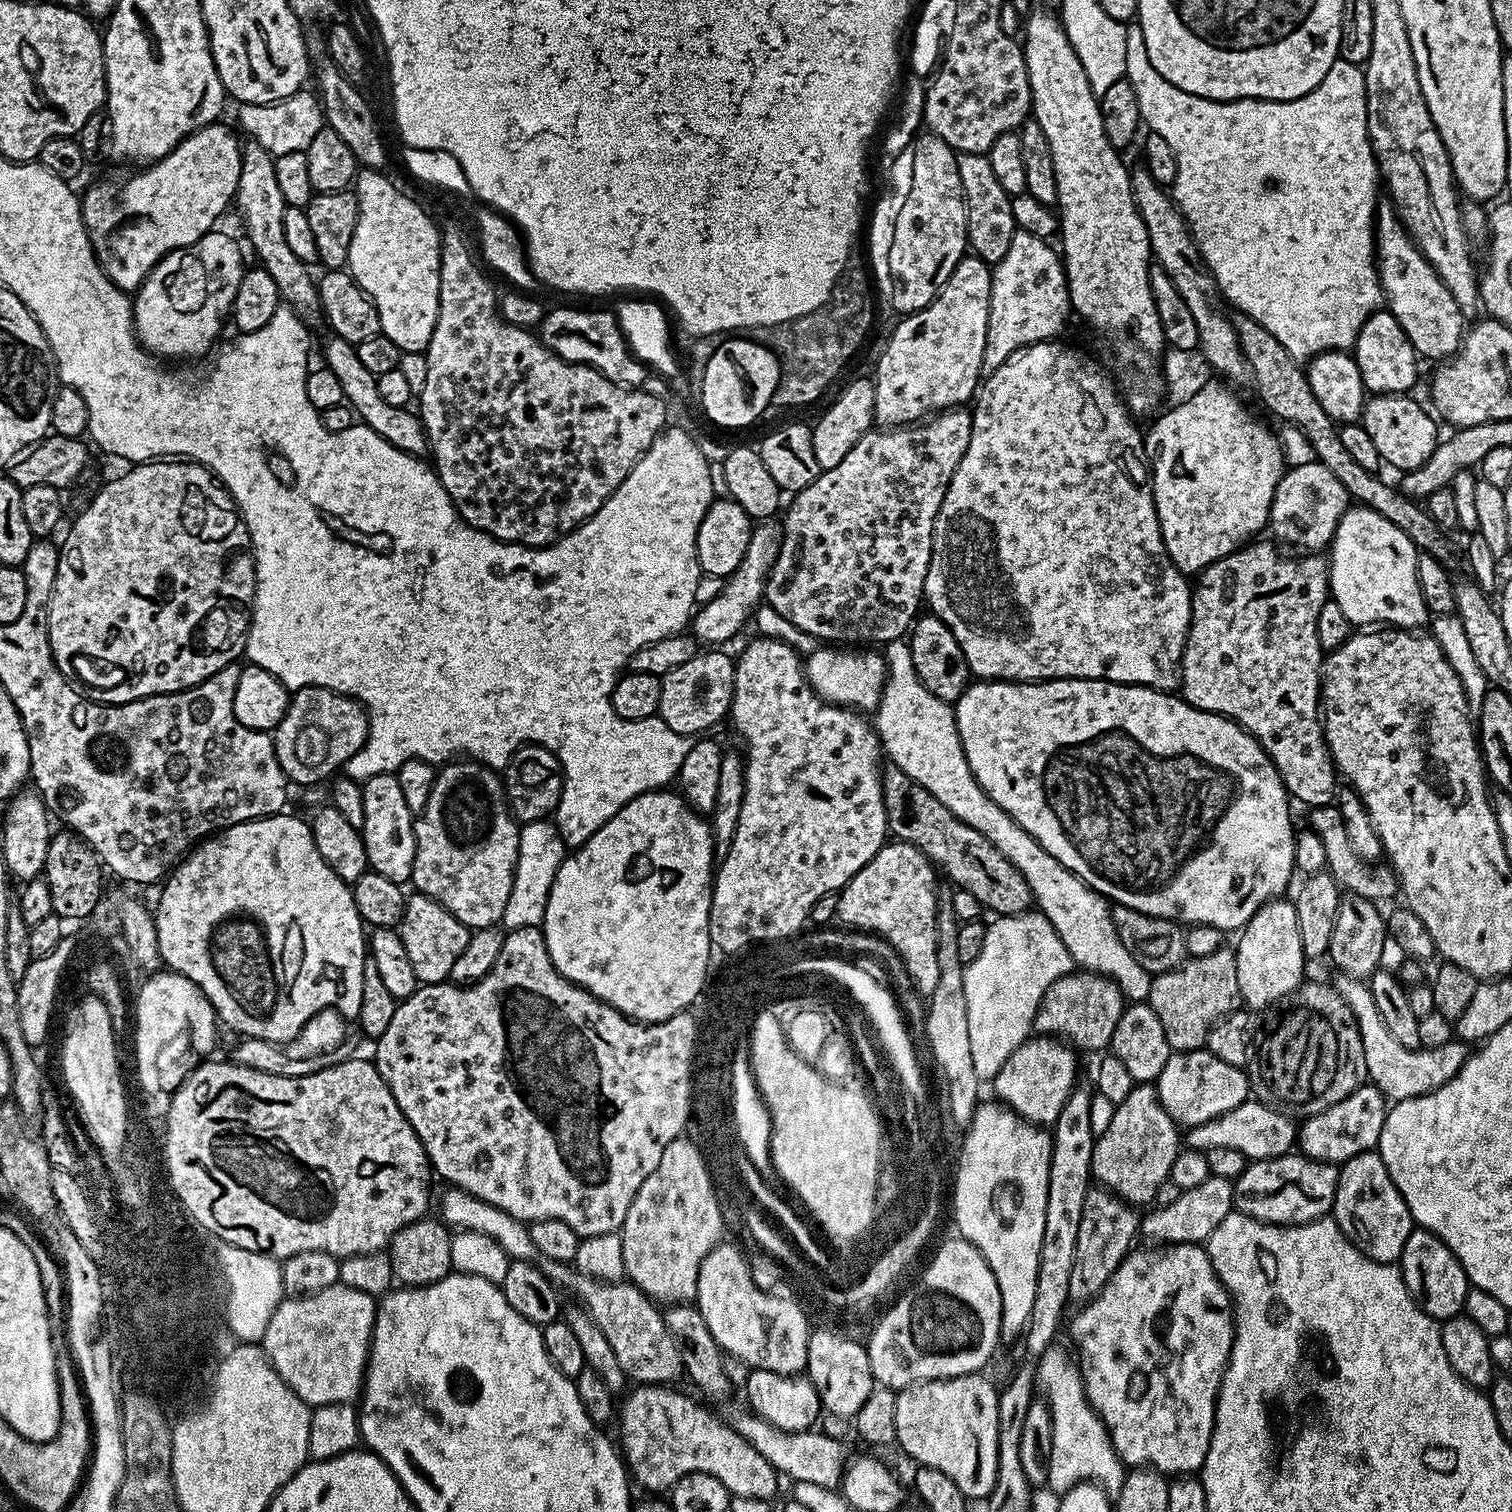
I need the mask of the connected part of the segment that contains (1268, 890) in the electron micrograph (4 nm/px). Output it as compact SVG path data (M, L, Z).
M990 680L987 682L972 682L962 694L962 698L957 700L954 707L956 710L956 729L960 735L962 742L962 750L966 754L966 762L970 766L970 770L974 774L974 778L980 784L980 788L984 791L995 804L1000 807L1006 814L1010 814L1014 818L1014 822L1018 822L1018 826L1022 826L1032 837L1035 838L1042 847L1049 852L1054 858L1058 858L1058 862L1062 862L1062 866L1070 869L1078 879L1084 881L1089 888L1093 888L1095 892L1099 892L1101 896L1107 898L1113 905L1121 904L1122 906L1130 906L1134 910L1138 910L1142 914L1150 914L1157 916L1163 920L1174 920L1183 922L1185 925L1193 924L1209 924L1221 930L1229 930L1228 928L1243 929L1248 919L1255 914L1263 904L1269 900L1274 900L1285 895L1284 892L1291 882L1292 876L1296 872L1296 863L1294 862L1294 846L1296 845L1297 829L1292 828L1292 808L1288 789L1284 787L1282 778L1278 774L1278 770L1274 766L1274 762L1262 750L1262 746L1248 732L1245 732L1240 725L1234 721L1219 716L1213 712L1203 712L1192 705L1186 703L1183 698L1176 694L1169 694L1167 691L1158 688L1146 688L1143 684L1115 684L1113 680L1042 680L1039 682L1013 682L1011 680Z

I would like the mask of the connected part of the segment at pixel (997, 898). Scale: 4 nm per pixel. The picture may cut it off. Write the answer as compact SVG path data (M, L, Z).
M895 766L883 769L882 790L884 791L889 833L899 843L913 844L918 851L924 853L943 875L945 872L956 883L954 885L957 889L964 889L974 895L988 912L992 911L992 914L997 917L1026 913L1033 907L1032 891L1026 878L1022 878L1020 871L1005 858L1002 850L998 850L986 837L978 834L978 830L974 830L974 826L966 826L966 822L962 822L954 814L950 814L950 810L946 810L946 806L942 806L942 802L938 802L938 798L934 798L934 794L930 794L930 790L918 786L918 782L911 780L907 774Z

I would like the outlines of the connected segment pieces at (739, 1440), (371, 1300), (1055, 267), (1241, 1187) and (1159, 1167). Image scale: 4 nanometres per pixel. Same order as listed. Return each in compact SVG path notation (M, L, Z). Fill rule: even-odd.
M636 1386L633 1392L629 1391L623 1397L618 1408L618 1424L620 1420L619 1447L622 1449L623 1459L626 1461L627 1471L631 1479L636 1480L644 1488L649 1488L649 1493L660 1494L660 1491L670 1490L682 1477L691 1472L710 1474L726 1486L726 1490L732 1496L742 1498L758 1498L771 1501L776 1492L776 1480L778 1473L770 1462L742 1434L738 1434L731 1423L723 1424L715 1416L711 1407L703 1403L695 1404L688 1396L675 1392L672 1386Z
M341 1283L326 1286L326 1290L313 1296L281 1299L264 1331L262 1347L272 1368L305 1404L319 1406L359 1401L364 1390L364 1373L368 1370L377 1303L377 1297L362 1294L362 1290L350 1290L350 1286Z
M1016 231L1010 238L1010 250L1006 258L992 268L990 286L990 314L986 326L986 350L982 350L982 373L998 370L1010 354L1020 348L1043 340L1059 337L1064 323L1070 317L1068 276L1059 251L1034 234Z
M1303 1154L1275 1156L1269 1160L1254 1160L1248 1169L1236 1179L1232 1185L1232 1202L1235 1211L1246 1214L1252 1220L1261 1220L1264 1224L1308 1224L1312 1220L1325 1219L1334 1206L1334 1198L1338 1194L1338 1178L1340 1169L1335 1164L1327 1164L1321 1160L1312 1160Z
M1148 1082L1137 1083L1130 1090L1126 1102L1116 1105L1114 1118L1110 1118L1110 1126L1096 1137L1096 1145L1092 1151L1092 1176L1097 1185L1113 1192L1127 1204L1141 1206L1151 1205L1158 1194L1158 1186L1169 1180L1170 1166L1174 1166L1174 1158L1182 1150L1182 1132L1175 1120L1166 1114L1162 1102L1158 1098L1155 1087Z

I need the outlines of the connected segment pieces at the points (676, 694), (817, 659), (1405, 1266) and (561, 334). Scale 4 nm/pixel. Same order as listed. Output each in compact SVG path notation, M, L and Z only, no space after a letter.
M724 650L701 651L690 662L682 662L678 670L670 670L662 677L659 719L670 730L689 738L707 733L707 728L729 715L735 681L736 666L731 655L728 657Z
M820 646L806 660L808 683L830 704L853 710L875 709L884 695L884 681L888 679L888 666L883 655L876 650L849 650L844 646Z
M1413 1230L1406 1238L1406 1246L1401 1254L1398 1267L1404 1274L1408 1293L1416 1300L1423 1312L1443 1322L1451 1316L1464 1312L1464 1303L1470 1289L1467 1274L1462 1270L1458 1258L1432 1232Z
M556 308L545 311L544 319L538 325L538 335L544 345L551 352L558 354L562 359L569 360L572 364L585 364L594 370L598 370L606 378L610 378L615 384L623 384L625 388L638 388L650 375L649 369L643 360L633 355L624 332L617 320L617 313L610 312L587 312L584 308Z

